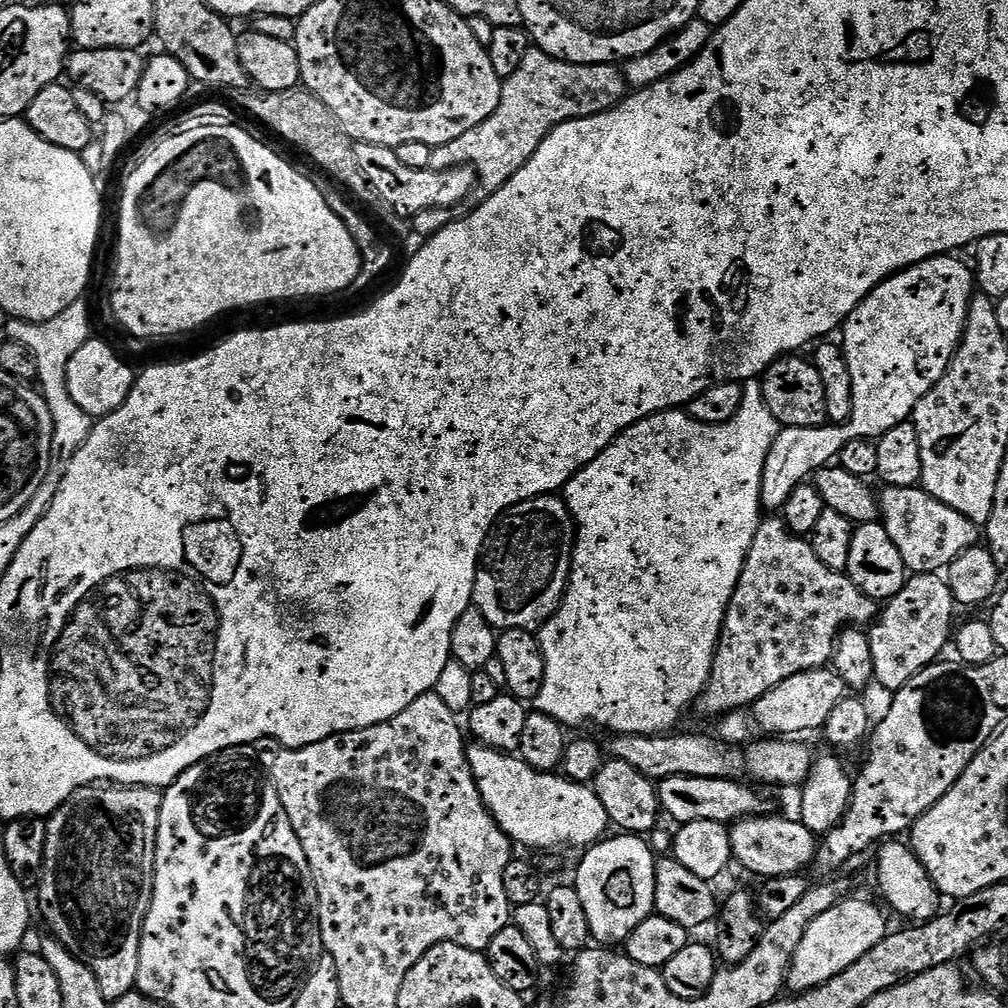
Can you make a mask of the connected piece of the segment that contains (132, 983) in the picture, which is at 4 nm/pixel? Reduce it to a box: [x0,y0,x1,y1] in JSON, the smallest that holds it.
[38,782,164,1002]

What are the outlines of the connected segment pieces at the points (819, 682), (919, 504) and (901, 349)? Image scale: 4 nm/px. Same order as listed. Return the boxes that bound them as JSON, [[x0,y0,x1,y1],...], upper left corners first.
[[750,667,846,738],[878,486,982,576],[760,254,974,509]]

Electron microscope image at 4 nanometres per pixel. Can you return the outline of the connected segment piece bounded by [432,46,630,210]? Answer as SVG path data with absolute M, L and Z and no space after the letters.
M533 46L526 54L522 66L514 70L514 74L503 77L500 89L500 105L474 130L466 130L462 138L454 138L454 142L443 144L440 148L432 150L432 167L457 168L463 164L471 164L476 169L478 187L472 195L465 198L463 207L468 210L479 209L480 205L488 203L500 188L506 186L530 162L537 150L544 146L544 141L559 129L561 124L582 122L591 116L603 116L614 107L623 105L629 95L628 79L616 64L575 64L569 60L559 60L542 49Z

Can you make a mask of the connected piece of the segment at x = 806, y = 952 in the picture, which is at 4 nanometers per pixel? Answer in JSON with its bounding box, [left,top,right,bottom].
[786,898,890,993]

